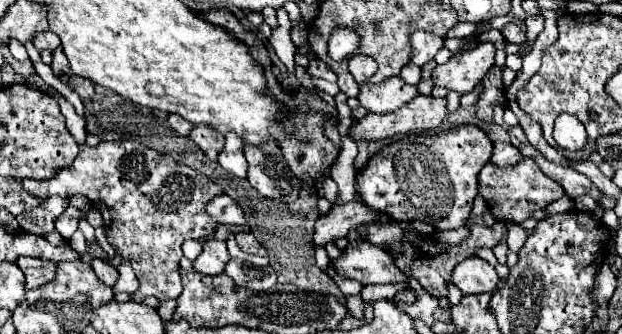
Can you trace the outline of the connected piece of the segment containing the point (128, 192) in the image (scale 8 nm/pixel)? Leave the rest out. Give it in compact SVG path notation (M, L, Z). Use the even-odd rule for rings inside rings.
M56 99L60 101L62 113L68 121L68 131L74 133L80 153L72 165L56 171L50 181L24 179L22 187L40 199L50 195L86 195L104 217L108 243L118 247L122 257L130 257L132 261L132 269L140 281L134 301L142 301L148 295L154 295L160 301L178 299L183 289L178 273L178 263L183 257L182 243L186 239L200 239L214 233L218 223L214 223L214 219L206 213L206 203L224 191L222 185L218 185L212 177L178 163L174 157L130 139L104 141L96 147L88 147L82 117L76 115L74 107L66 99Z

